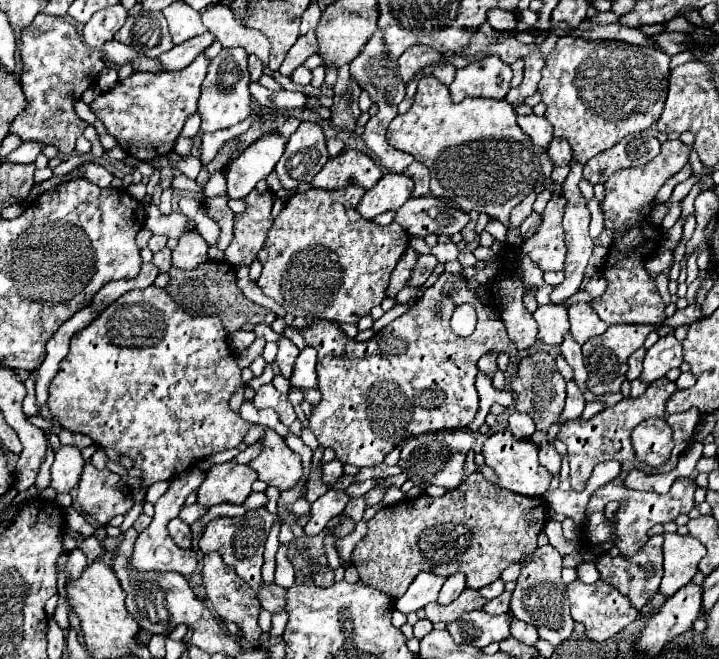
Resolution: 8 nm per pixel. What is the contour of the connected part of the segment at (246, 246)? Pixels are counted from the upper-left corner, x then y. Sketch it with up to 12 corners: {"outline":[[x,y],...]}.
{"outline":[[251,191],[235,217],[225,259],[251,265],[275,221],[275,195]]}

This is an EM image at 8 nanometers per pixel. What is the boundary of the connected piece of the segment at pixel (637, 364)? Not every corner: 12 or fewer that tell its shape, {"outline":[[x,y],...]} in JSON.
{"outline":[[645,347],[629,357],[627,381],[641,375]]}

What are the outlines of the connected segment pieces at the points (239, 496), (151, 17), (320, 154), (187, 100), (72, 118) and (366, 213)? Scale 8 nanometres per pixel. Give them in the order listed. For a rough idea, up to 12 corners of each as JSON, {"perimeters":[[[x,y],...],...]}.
{"perimeters":[[[235,461],[213,465],[199,503],[241,505],[257,473]],[[161,11],[129,15],[115,39],[149,57],[173,47]],[[303,121],[275,165],[283,189],[311,183],[329,155],[321,127]],[[209,59],[131,73],[89,109],[139,161],[173,151]],[[39,13],[19,35],[27,107],[9,133],[63,155],[73,103],[105,67],[77,27]],[[387,173],[357,211],[373,219],[411,199],[413,181]]]}

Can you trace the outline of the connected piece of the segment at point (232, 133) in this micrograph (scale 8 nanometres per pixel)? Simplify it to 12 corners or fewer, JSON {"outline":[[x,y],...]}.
{"outline":[[249,119],[225,129],[205,133],[201,163],[213,161],[217,151],[229,139],[245,133],[255,119]]}

